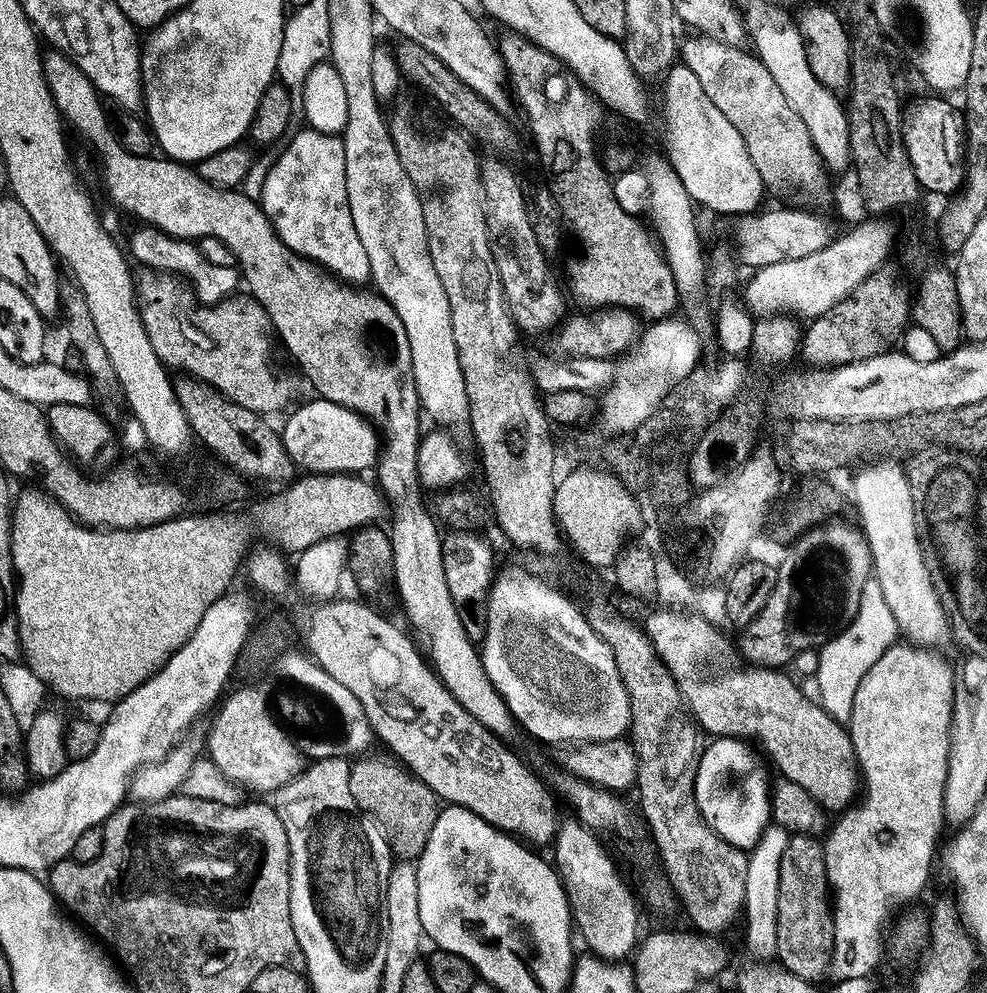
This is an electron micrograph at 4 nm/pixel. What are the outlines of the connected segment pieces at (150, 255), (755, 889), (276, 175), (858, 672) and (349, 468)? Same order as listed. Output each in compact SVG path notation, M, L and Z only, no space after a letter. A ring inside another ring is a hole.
M151 226L138 228L138 231L130 238L128 250L133 261L144 264L142 266L147 269L171 272L171 274L178 275L186 280L188 278L197 300L205 306L218 304L224 299L229 299L237 291L237 284L238 286L240 284L240 272L235 265L214 266L213 263L204 259L199 247L193 241L179 240Z
M777 824L764 829L760 840L751 849L747 864L746 894L744 895L744 940L753 959L770 960L776 956L778 942L778 868L788 845L789 833Z
M305 131L283 145L284 153L264 176L258 203L272 217L280 241L290 251L323 266L349 285L363 285L360 283L369 279L371 266L348 205L344 141L339 135Z
M874 578L868 579L862 590L862 602L856 611L856 617L847 628L837 632L819 649L820 661L814 675L816 688L820 691L818 703L820 707L839 722L847 722L854 706L854 694L858 690L858 682L882 658L882 654L897 643L898 629L890 608L882 596L882 588Z
M312 398L298 407L280 433L289 458L296 467L310 474L362 474L379 463L380 436L372 422L329 400Z

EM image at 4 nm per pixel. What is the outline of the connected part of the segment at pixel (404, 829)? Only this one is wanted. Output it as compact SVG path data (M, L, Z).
M371 756L351 761L350 794L354 794L354 802L358 802L360 809L380 825L393 857L415 861L426 850L426 842L430 842L434 822L438 822L442 811L442 801L430 786L426 786L426 782L419 780L407 768L391 759L379 760Z

